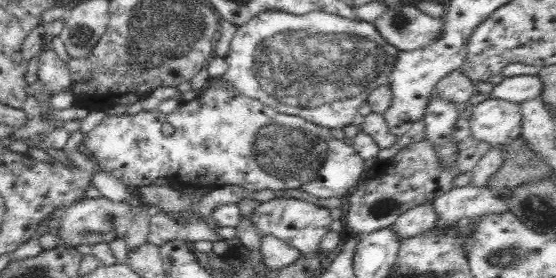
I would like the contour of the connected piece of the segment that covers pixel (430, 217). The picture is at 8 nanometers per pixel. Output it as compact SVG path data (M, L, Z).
M428 201L404 212L391 224L391 229L395 238L402 242L409 240L410 236L423 234L438 224L433 203Z

